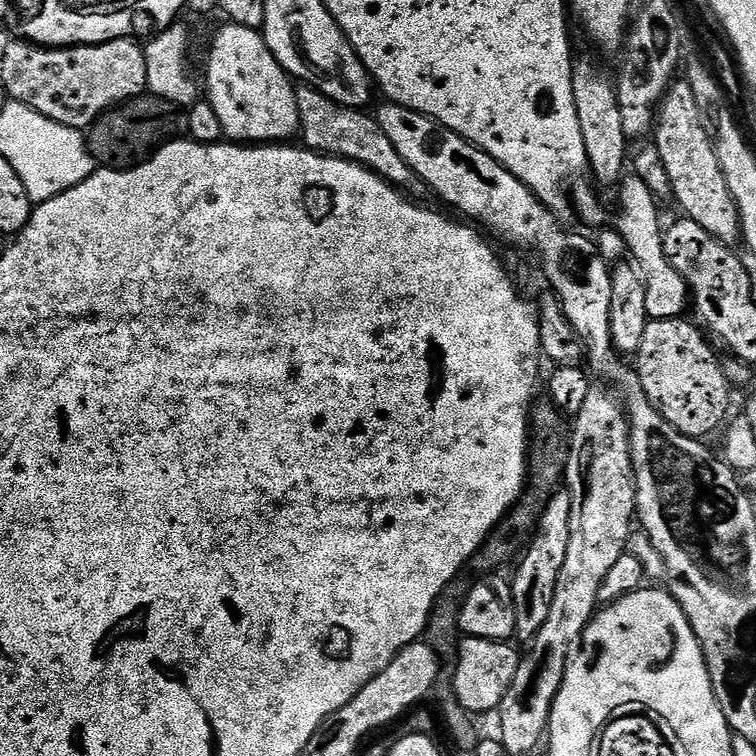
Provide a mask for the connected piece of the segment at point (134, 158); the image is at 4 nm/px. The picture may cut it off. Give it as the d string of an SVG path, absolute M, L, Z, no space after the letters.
M151 94L136 96L124 104L108 109L91 128L87 129L88 152L100 168L112 168L115 172L129 172L131 168L141 168L148 163L160 149L173 140L181 139L186 132L186 116L177 105L166 102Z

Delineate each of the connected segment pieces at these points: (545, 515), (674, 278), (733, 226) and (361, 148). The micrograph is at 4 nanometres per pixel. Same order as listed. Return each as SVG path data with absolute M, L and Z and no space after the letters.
M557 490L538 519L534 535L527 541L518 563L516 573L510 576L514 594L515 639L531 642L550 615L550 602L554 602L554 586L558 586L558 574L566 563L566 549L570 546L570 494Z
M635 172L627 173L621 177L618 191L620 191L620 202L622 204L622 212L618 216L618 232L633 256L631 259L635 262L635 273L637 277L642 280L643 286L645 287L648 319L675 320L683 317L690 304L690 293L688 291L688 284L682 276L670 266L669 260L666 258L663 237L664 228L662 224L660 226L657 197L653 195L649 187L646 186L646 182L643 182L642 178Z
M687 82L673 83L664 95L656 114L654 146L666 166L666 174L670 174L671 199L680 203L684 211L681 213L698 222L698 226L718 242L739 245L742 240L740 215L734 194L730 194L730 186L726 186L726 174L722 174L722 166L718 166L718 154L714 154L710 134L706 134L702 114L698 114L698 102L694 102L694 90L690 90Z
M301 83L296 88L296 101L300 119L298 136L299 139L304 139L301 140L303 147L307 148L309 152L337 156L340 160L361 164L362 167L371 170L375 176L382 177L394 188L407 190L413 197L425 195L424 184L416 176L416 172L410 170L410 166L406 166L402 154L398 154L398 150L394 150L390 138L386 138L386 130L382 130L382 126L378 126L375 115L359 108L347 108L345 104L334 102L329 96L306 83Z

